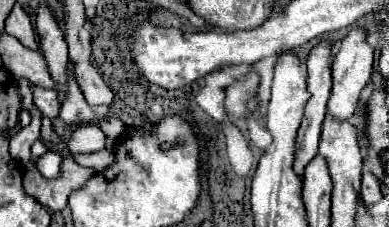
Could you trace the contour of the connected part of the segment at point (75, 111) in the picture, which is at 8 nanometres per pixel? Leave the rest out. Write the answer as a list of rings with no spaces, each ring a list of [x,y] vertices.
[[[68,64],[68,76],[70,76],[70,90],[68,90],[68,96],[58,114],[62,118],[62,122],[66,122],[70,126],[80,126],[80,124],[96,122],[96,118],[98,120],[108,118],[110,116],[108,106],[88,106],[88,102],[80,94],[80,88],[72,76],[72,64]]]

